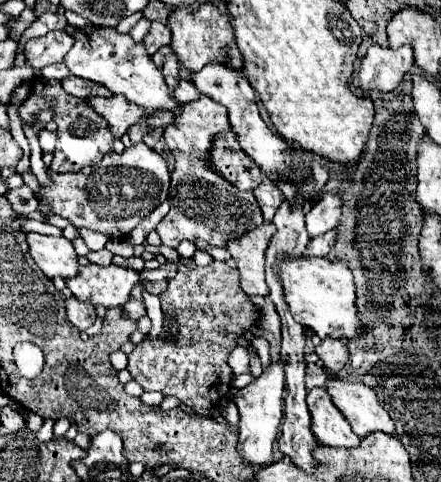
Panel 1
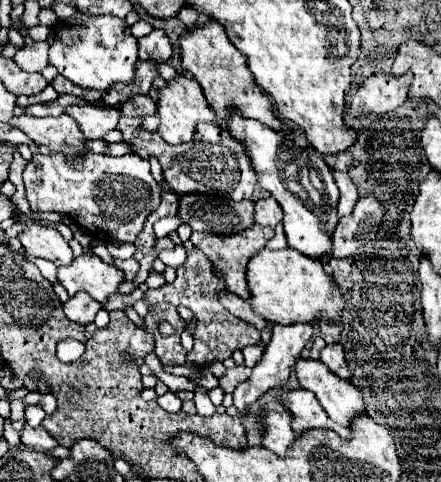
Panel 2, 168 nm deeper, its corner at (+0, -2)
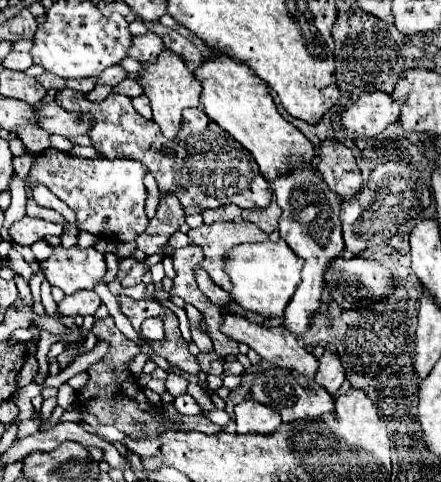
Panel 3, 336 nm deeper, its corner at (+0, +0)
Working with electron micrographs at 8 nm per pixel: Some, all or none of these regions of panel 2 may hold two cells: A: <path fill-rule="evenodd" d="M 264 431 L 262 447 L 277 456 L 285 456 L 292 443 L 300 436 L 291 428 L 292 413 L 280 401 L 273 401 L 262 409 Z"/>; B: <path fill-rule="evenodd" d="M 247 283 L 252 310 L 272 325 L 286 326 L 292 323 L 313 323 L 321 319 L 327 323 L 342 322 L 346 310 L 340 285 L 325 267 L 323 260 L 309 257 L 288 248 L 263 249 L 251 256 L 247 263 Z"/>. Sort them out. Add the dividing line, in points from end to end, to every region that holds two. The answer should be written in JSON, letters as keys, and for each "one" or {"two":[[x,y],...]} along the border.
{"A":"one","B":"one"}

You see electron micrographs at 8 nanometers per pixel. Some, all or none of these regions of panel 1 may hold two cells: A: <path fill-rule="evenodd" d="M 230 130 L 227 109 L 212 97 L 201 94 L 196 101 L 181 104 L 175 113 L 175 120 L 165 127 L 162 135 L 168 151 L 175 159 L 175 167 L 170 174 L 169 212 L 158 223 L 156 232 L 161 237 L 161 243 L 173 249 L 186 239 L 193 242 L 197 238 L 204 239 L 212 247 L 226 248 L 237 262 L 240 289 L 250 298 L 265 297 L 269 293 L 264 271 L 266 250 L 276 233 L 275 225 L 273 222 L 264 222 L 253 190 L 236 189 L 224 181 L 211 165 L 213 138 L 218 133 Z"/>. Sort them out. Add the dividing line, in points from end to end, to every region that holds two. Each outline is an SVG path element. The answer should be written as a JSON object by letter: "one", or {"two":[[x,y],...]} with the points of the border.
{"A":{"two":[[263,222],[248,232],[229,240],[225,244],[226,247]]}}

